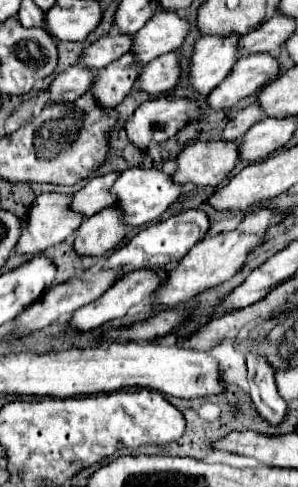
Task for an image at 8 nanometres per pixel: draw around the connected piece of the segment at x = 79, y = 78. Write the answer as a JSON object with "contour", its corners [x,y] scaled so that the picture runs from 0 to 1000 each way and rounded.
{"contour":[[[252,131],[218,148],[191,152],[191,160],[164,172],[158,185],[171,193],[178,214],[252,209],[265,197],[279,197],[299,185],[305,168],[312,168],[312,148]]]}

